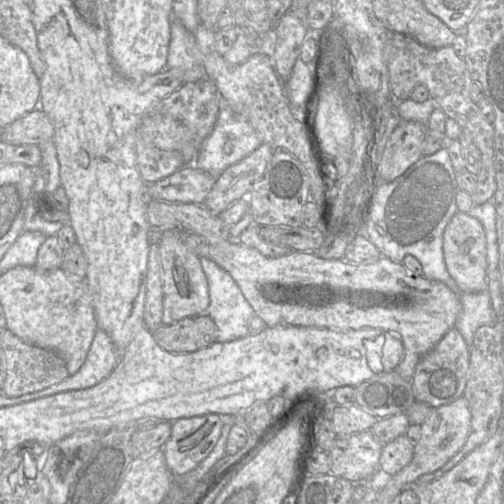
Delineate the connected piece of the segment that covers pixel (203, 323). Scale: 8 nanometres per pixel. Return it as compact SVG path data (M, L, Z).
M201 314L161 325L152 335L162 349L182 354L195 352L216 342L217 328L209 315Z

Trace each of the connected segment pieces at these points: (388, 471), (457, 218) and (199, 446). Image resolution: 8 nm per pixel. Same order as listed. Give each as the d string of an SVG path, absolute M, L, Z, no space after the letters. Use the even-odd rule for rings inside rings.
M406 433L385 444L379 460L379 470L387 476L397 474L411 462L414 448Z
M456 212L443 234L446 269L461 292L477 293L487 289L487 242L481 222L468 213Z
M214 413L169 422L172 424L171 435L162 451L168 469L174 478L178 478L196 468L210 454L220 437L223 423L220 415Z

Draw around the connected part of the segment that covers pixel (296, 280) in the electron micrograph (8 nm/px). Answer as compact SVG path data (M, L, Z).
M183 232L183 241L199 258L212 260L231 275L252 307L254 315L261 318L267 327L287 325L330 330L358 330L369 327L397 335L403 343L404 354L395 370L408 380L412 379L420 359L455 326L461 310L458 295L444 283L428 280L424 276L414 276L403 263L393 262L384 256L376 261L360 264L344 259L322 259L314 252L291 251L287 255L270 258L239 241L211 244L206 238L192 232Z

